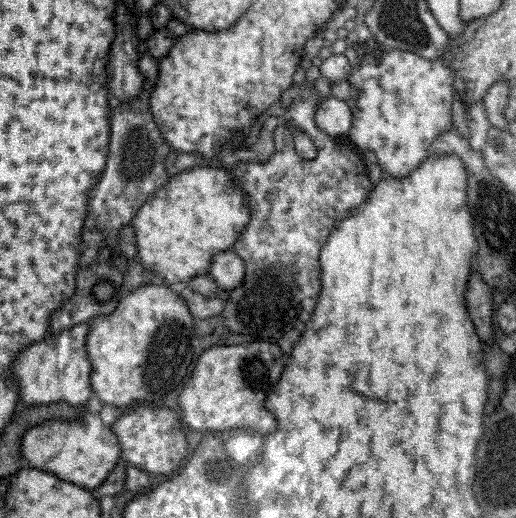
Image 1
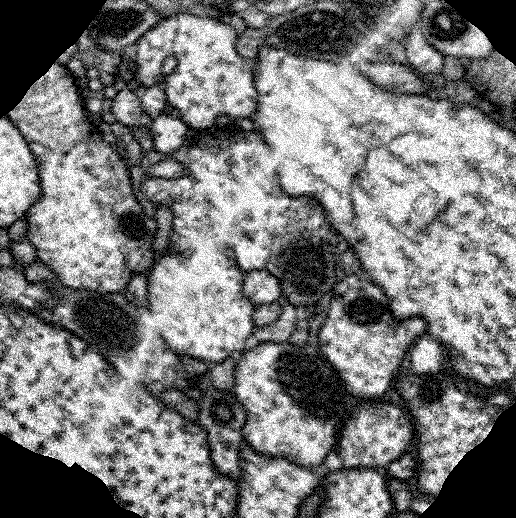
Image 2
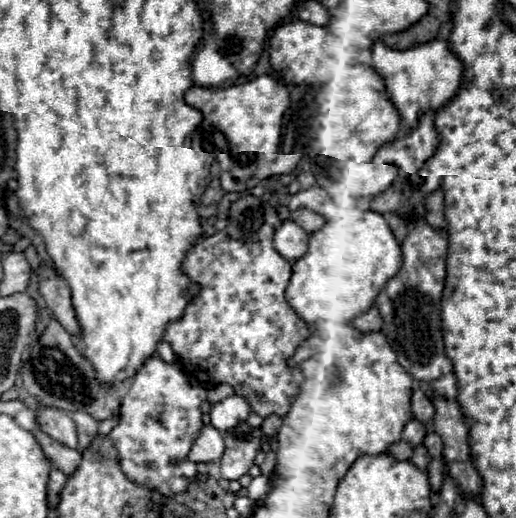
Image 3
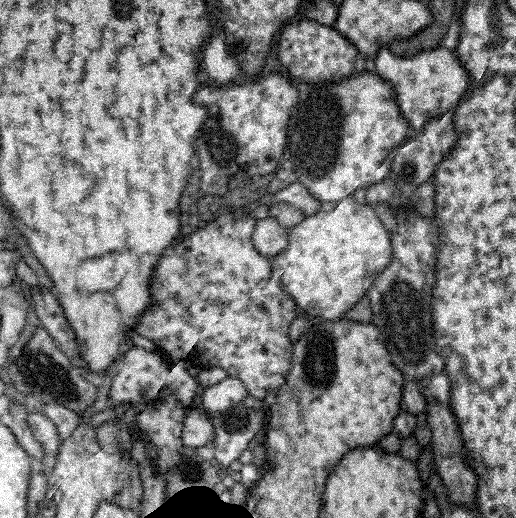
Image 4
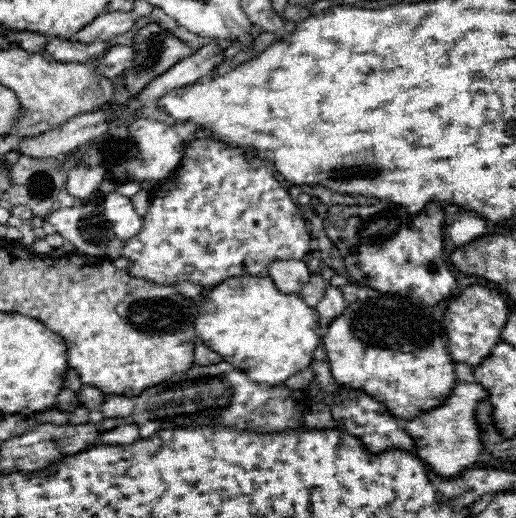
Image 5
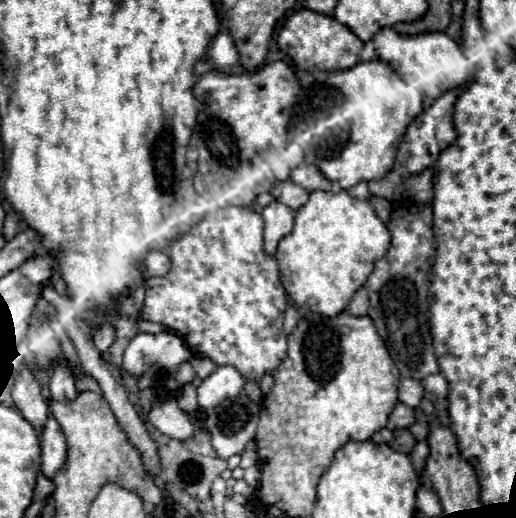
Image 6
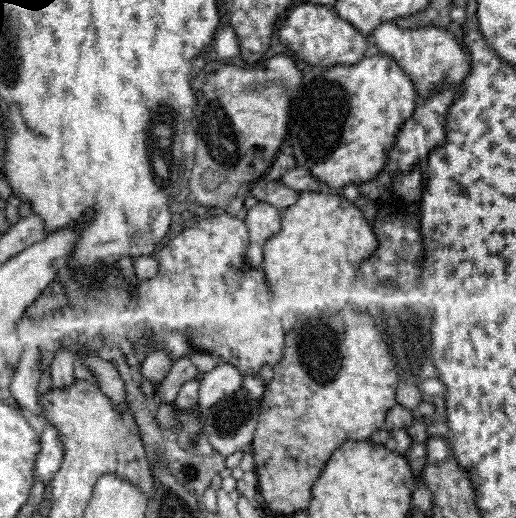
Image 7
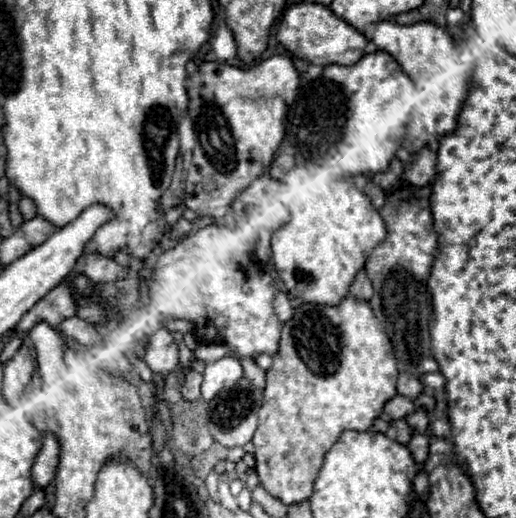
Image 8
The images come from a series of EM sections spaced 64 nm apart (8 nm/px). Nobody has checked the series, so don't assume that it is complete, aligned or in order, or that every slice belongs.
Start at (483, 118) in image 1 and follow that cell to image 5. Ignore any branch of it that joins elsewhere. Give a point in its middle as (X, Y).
(117, 59)

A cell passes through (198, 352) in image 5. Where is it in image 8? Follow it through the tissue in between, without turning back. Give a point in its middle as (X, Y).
(361, 289)

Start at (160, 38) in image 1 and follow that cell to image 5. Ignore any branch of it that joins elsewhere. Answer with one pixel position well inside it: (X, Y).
(90, 398)

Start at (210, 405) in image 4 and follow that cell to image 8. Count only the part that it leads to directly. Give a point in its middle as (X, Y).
(226, 373)

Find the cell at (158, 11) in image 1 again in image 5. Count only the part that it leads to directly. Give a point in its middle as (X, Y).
(67, 401)

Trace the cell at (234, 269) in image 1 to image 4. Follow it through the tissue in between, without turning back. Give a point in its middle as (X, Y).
(270, 238)

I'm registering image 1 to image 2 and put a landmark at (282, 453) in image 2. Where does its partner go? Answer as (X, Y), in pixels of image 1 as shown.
(92, 369)

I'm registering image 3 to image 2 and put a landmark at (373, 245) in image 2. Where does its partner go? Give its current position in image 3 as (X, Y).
(189, 189)

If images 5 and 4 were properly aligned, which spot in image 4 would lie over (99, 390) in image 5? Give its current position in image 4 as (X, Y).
(396, 411)

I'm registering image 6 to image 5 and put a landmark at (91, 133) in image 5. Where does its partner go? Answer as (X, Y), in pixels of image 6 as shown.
(138, 424)

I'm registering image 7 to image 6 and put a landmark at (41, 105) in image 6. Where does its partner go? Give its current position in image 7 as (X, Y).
(42, 99)

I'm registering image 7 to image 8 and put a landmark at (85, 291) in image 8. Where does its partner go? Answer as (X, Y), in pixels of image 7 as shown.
(84, 284)

